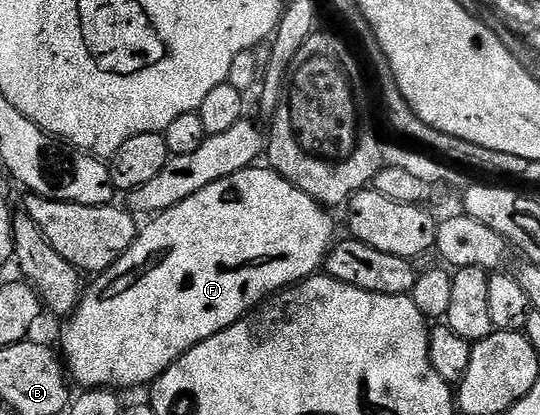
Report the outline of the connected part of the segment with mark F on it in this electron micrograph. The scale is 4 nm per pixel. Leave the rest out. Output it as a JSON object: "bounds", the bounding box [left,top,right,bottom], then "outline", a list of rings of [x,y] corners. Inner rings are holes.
{"bounds":[59,165,335,389],"outline":[[[254,165],[245,171],[231,173],[231,177],[223,177],[223,181],[215,181],[199,189],[199,193],[187,197],[187,201],[179,201],[179,205],[152,216],[146,222],[149,224],[146,227],[144,224],[138,230],[137,239],[123,253],[123,257],[119,257],[119,261],[115,261],[115,265],[111,265],[106,271],[100,272],[94,278],[97,280],[82,290],[79,305],[72,315],[68,316],[66,323],[69,324],[61,335],[59,351],[72,382],[82,383],[80,386],[85,389],[122,389],[121,387],[141,387],[144,383],[145,386],[152,384],[153,380],[158,379],[175,360],[183,357],[183,353],[195,349],[195,345],[207,341],[207,337],[215,337],[215,333],[235,325],[235,321],[249,314],[258,303],[277,294],[278,291],[292,287],[294,283],[308,279],[310,275],[318,274],[322,270],[329,248],[335,242],[333,219],[329,215],[332,214],[320,203],[307,197],[307,193],[295,189],[291,181],[287,181],[276,171],[265,165]]]}

